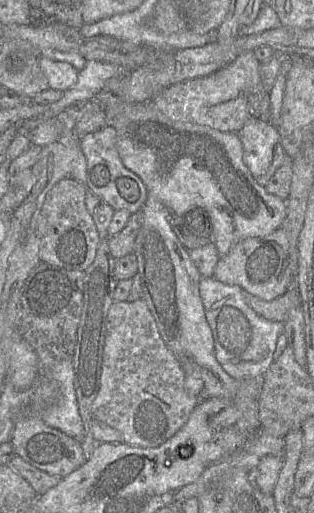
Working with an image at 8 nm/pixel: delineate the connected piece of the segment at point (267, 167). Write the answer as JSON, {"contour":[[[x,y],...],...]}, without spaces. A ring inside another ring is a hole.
{"contour":[[[250,117],[237,133],[243,149],[243,161],[254,180],[265,187],[285,159],[277,128]]]}

